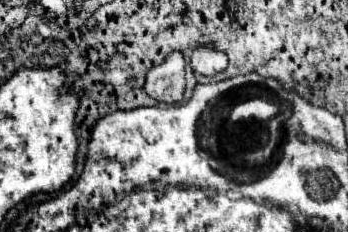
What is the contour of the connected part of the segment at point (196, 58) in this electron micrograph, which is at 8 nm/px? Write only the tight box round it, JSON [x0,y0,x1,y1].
[191,48,227,76]

